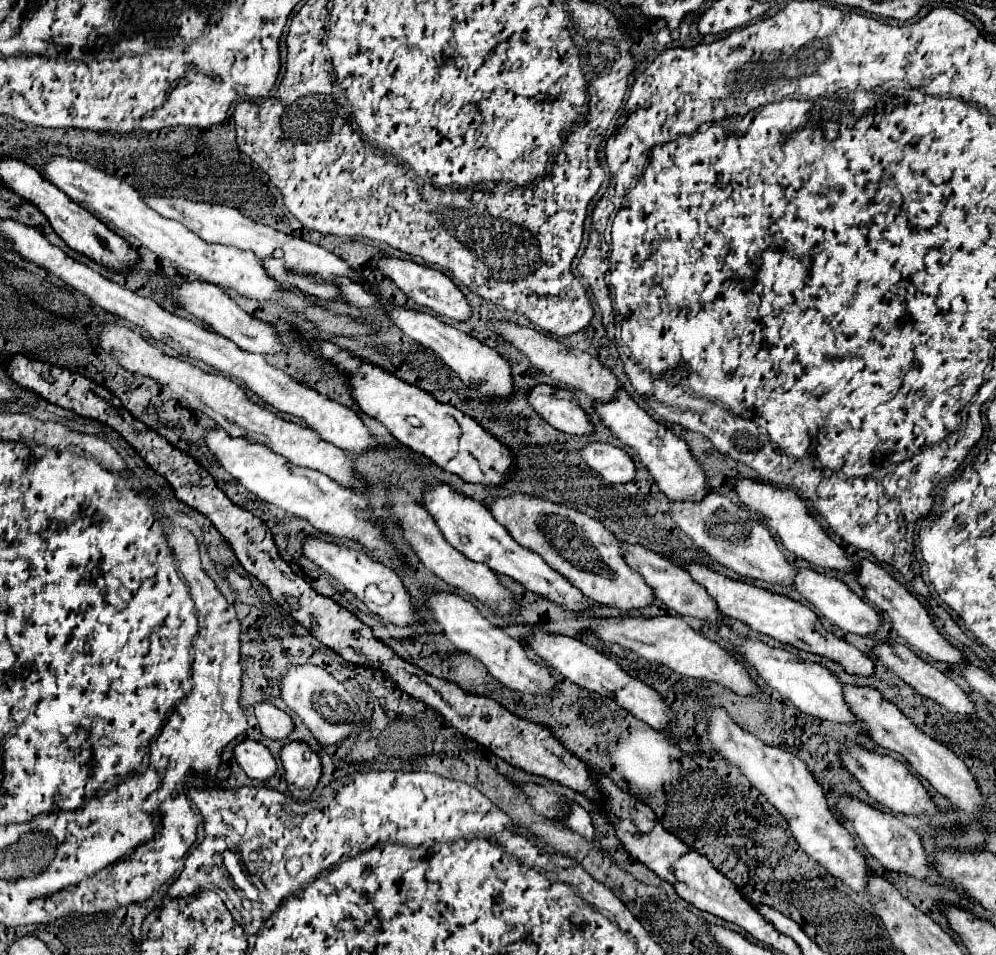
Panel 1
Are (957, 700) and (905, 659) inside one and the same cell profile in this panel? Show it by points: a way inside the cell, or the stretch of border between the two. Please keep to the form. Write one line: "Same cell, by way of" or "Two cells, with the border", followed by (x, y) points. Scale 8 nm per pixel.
Same cell, by way of (930, 681)

